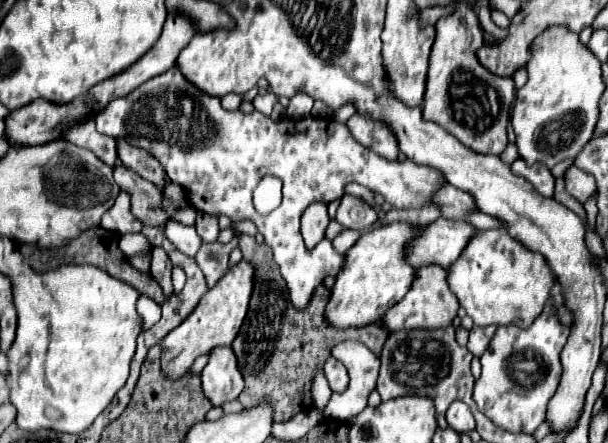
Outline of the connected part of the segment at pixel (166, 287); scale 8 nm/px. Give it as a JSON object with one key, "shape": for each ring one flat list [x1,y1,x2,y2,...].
{"shape":[[161,247,153,249,153,259,151,259,151,275,153,279,157,279,157,283,163,289,163,295,169,297,173,295,173,285,171,285,171,261,167,257,167,253]]}

